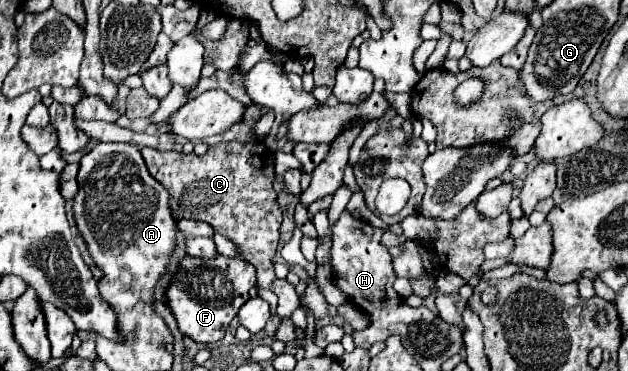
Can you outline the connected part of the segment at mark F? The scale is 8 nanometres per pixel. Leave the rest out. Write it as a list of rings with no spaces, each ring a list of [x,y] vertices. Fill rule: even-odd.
[[[187,256],[181,262],[179,274],[173,278],[173,284],[167,290],[167,300],[177,318],[181,334],[209,344],[223,338],[229,322],[249,300],[251,288],[255,288],[255,268],[249,262],[231,260],[225,256],[211,260]]]

